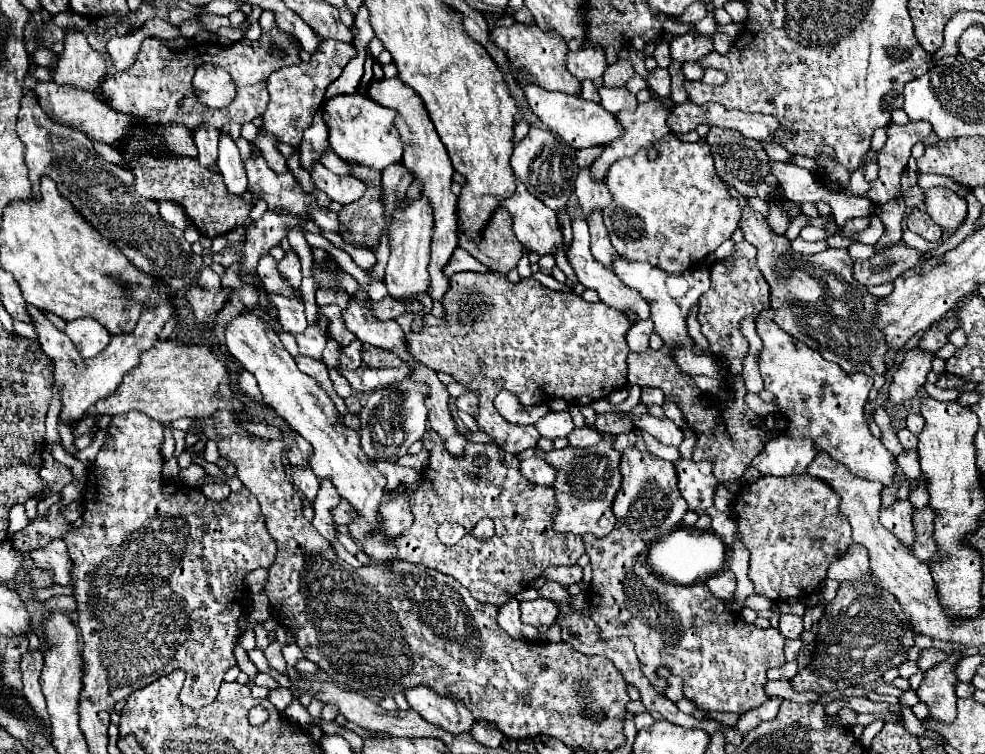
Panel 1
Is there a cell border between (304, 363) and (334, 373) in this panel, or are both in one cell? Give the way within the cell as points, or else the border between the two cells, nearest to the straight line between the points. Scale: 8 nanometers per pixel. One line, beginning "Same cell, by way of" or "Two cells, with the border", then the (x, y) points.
Two cells, with the border (328, 369), (329, 377), (333, 383), (335, 391), (338, 393), (339, 397), (345, 399)

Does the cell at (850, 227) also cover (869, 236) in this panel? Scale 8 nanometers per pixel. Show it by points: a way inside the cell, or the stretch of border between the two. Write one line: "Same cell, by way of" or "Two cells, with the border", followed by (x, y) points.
Two cells, with the border (848, 236), (849, 234), (862, 231), (862, 229), (867, 229), (870, 226), (871, 217)

